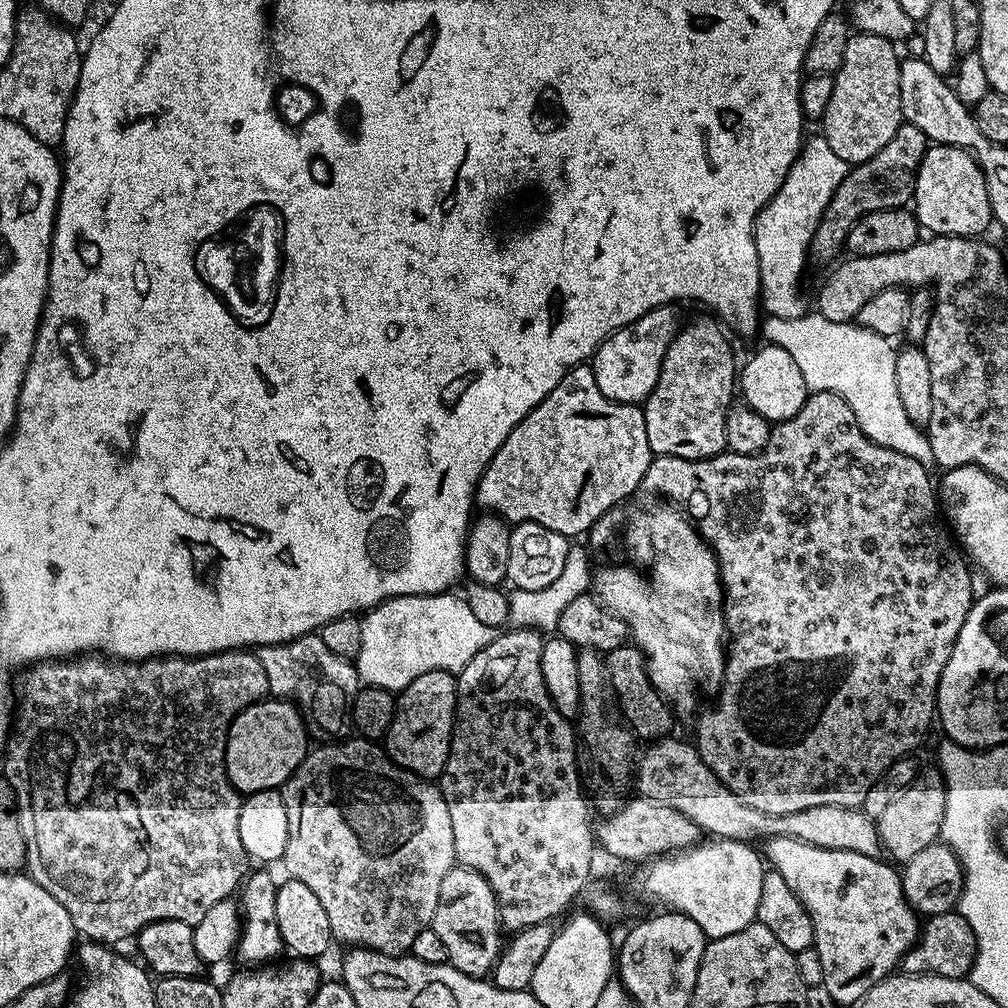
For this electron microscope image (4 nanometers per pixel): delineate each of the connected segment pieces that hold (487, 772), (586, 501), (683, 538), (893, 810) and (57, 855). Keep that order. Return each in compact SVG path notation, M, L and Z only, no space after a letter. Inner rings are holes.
M512 628L511 630L501 631L499 634L493 635L490 646L486 646L478 654L474 654L472 661L458 673L456 676L456 720L452 723L452 741L450 742L450 750L446 758L446 766L444 772L438 778L438 787L442 795L446 798L446 807L450 810L450 826L454 826L454 850L456 851L456 859L463 867L474 870L478 874L482 874L482 878L486 878L486 882L490 882L490 890L494 890L496 895L496 904L500 907L500 922L505 929L509 928L509 933L515 934L522 931L523 928L529 928L535 924L546 924L555 921L555 916L563 917L568 907L572 904L572 899L583 893L589 887L588 875L592 872L592 848L594 849L594 820L588 817L588 804L584 801L586 797L585 789L582 787L582 773L578 767L578 737L574 731L573 725L570 723L569 717L558 714L558 710L554 706L554 702L550 698L550 694L544 685L542 678L542 650L544 649L545 637L534 628Z
M587 363L580 364L577 368L572 368L562 378L562 382L558 382L558 386L549 388L548 396L534 410L530 410L530 414L526 414L526 418L522 418L522 422L518 422L518 426L514 426L514 430L506 438L506 442L502 442L502 446L494 454L492 461L486 466L486 470L480 475L480 482L476 485L474 500L477 505L480 504L485 513L495 514L501 520L509 525L515 526L525 524L526 522L534 522L538 526L546 526L546 530L554 530L558 534L569 538L575 536L583 537L593 526L594 522L598 522L598 518L602 518L602 514L613 511L635 488L639 489L644 483L644 475L652 461L652 451L650 450L650 442L646 442L646 418L644 410L640 404L619 404L610 398L606 398L606 394L602 394L602 390L598 390L598 382L594 382L594 374L591 367Z
M656 502L653 508L644 508L641 512L636 512L632 516L632 521L627 521L626 527L622 532L622 540L624 536L624 544L628 547L628 552L641 564L642 567L648 568L648 580L640 572L635 572L632 568L604 568L600 573L596 572L591 577L590 588L597 600L600 601L604 607L609 608L612 613L618 618L622 618L622 622L626 622L628 627L628 634L631 643L639 648L644 654L644 659L648 661L648 673L652 679L652 685L659 690L661 696L668 701L669 705L677 713L697 711L696 708L696 687L699 684L713 684L719 685L724 678L724 666L726 663L726 621L724 618L724 605L726 597L724 589L720 583L720 567L716 564L716 555L713 554L712 549L705 544L704 539L696 530L696 525L688 519L687 515L675 512L672 507L664 502Z
M921 767L916 773L914 782L886 806L886 810L877 818L876 833L880 838L880 846L883 855L889 861L907 862L926 850L926 846L937 843L940 840L940 827L942 826L942 814L946 814L946 782L939 767Z
M233 650L191 658L158 656L154 660L135 662L117 662L99 654L85 654L79 658L42 660L31 665L26 675L28 677L24 680L24 697L21 700L19 697L18 700L18 719L8 733L8 746L3 753L2 774L8 779L16 795L18 818L28 847L27 875L38 882L38 886L42 886L46 894L62 902L77 933L83 939L85 936L88 942L116 946L119 940L131 941L150 922L159 920L177 920L196 925L209 908L229 899L241 887L249 871L250 857L238 835L242 796L228 780L224 755L232 720L242 710L269 695L266 669L262 662L258 662L255 651Z

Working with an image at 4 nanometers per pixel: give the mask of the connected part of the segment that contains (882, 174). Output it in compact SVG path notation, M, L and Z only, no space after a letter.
M901 123L900 129L866 162L849 167L843 182L834 190L832 200L817 226L810 247L810 256L820 264L831 265L837 259L840 248L847 245L848 235L854 226L866 214L886 210L887 208L903 208L913 203L916 194L916 175L930 141L918 126Z

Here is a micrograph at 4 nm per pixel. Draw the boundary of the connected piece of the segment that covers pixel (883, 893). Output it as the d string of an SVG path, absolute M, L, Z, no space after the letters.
M772 836L769 840L763 841L762 856L778 874L782 874L782 878L786 878L786 886L790 886L790 890L794 890L794 894L798 894L798 902L802 902L802 906L806 906L806 914L810 914L810 922L814 922L812 942L818 952L819 961L822 962L822 988L828 991L828 996L834 1003L855 1005L856 1001L862 999L875 984L882 982L887 976L893 975L901 967L904 955L916 945L916 938L920 935L922 924L918 919L916 909L908 905L908 899L902 890L900 881L901 873L897 869L895 872L892 869L895 867L887 859L866 854L854 854L854 850L826 850L822 846L810 846L806 842L798 842L794 838L782 838L781 836Z

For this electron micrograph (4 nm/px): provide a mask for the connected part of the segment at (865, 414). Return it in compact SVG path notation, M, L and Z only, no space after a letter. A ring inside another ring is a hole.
M819 314L798 318L765 315L762 336L763 332L767 343L777 344L794 358L802 378L806 378L809 393L838 394L854 410L858 426L862 426L874 443L898 450L925 466L933 463L925 429L910 419L906 406L902 406L902 398L898 398L898 382L894 382L897 349L892 348L889 337L874 334L855 322L830 322L830 318Z

